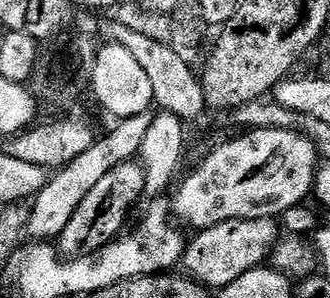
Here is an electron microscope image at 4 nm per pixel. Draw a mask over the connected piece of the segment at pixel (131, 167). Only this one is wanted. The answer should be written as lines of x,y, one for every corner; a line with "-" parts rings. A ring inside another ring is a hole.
122,161
112,170
108,170
104,177
92,186
84,201
80,202
76,213
72,214
72,219
58,237
56,244
59,253
70,260
81,259
107,247
123,231
121,228
126,220
125,215
136,200
143,197
144,188
144,173
135,161

